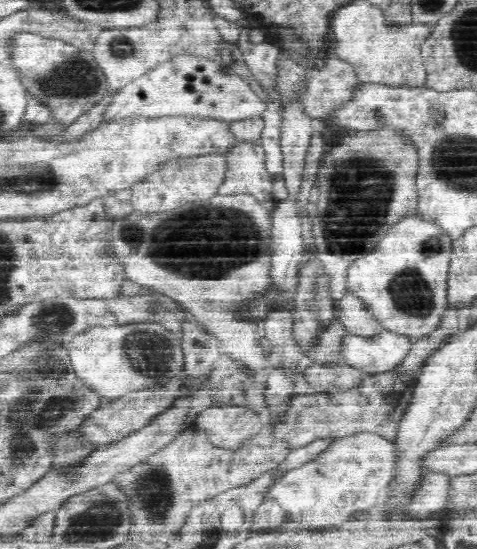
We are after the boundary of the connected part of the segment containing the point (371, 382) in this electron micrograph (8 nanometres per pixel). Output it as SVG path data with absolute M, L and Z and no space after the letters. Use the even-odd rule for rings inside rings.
M391 371L371 375L359 388L333 394L294 395L275 422L266 423L272 438L287 452L308 446L317 438L335 435L339 439L354 433L370 431L393 441L397 422L411 399L413 379L396 380Z

